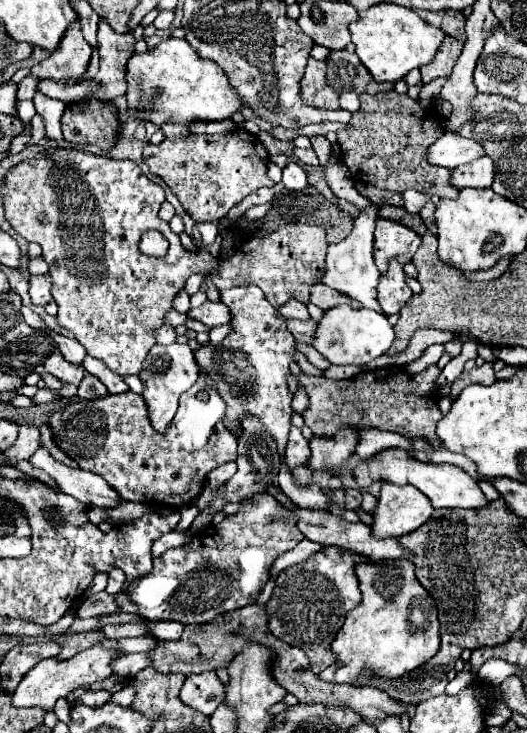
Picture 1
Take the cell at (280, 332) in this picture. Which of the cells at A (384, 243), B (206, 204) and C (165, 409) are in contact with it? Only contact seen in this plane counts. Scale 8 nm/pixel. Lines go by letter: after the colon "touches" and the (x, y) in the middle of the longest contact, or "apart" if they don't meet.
A: apart
B: apart
C: touches (196, 362)

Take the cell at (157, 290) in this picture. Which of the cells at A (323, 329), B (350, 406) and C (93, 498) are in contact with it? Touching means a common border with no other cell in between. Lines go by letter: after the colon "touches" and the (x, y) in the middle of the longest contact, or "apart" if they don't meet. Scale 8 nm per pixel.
A: apart
B: apart
C: apart

